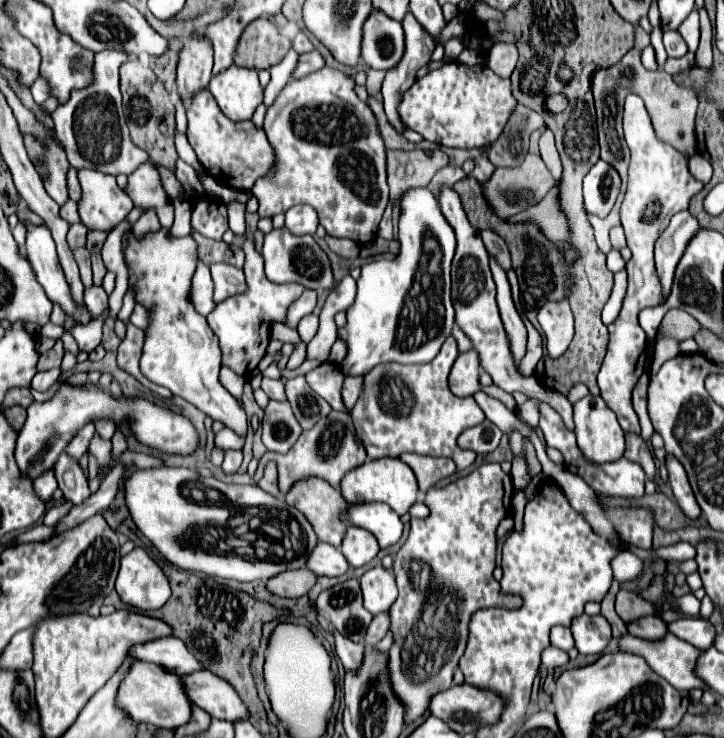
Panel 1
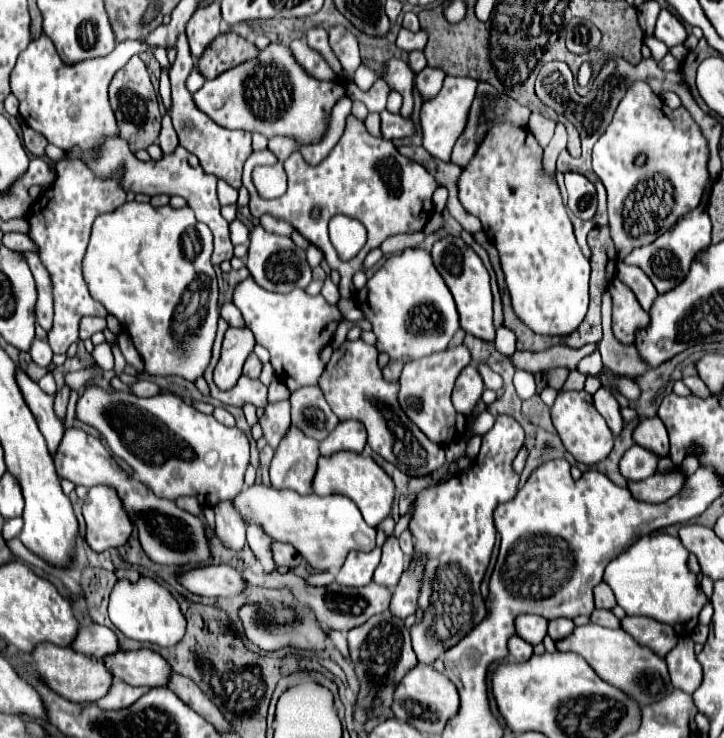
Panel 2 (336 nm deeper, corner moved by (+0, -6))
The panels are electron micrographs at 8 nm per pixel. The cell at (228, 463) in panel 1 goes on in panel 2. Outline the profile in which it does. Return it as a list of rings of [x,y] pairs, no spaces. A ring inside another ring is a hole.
[[[225,500],[219,502],[215,506],[215,530],[217,536],[221,538],[221,542],[233,550],[241,550],[245,544],[245,522],[241,522],[241,514],[237,514],[237,510],[233,510],[233,500]]]

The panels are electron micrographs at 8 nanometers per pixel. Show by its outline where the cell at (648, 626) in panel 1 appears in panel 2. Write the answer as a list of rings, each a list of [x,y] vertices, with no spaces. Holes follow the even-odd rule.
[[[595,610],[591,614],[591,622],[593,624],[599,624],[599,626],[605,626],[605,628],[621,628],[621,620],[611,612],[611,610]]]

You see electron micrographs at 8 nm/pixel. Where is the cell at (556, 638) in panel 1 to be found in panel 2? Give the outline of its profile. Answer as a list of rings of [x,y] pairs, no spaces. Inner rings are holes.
[[[521,614],[517,618],[517,636],[521,636],[523,640],[527,640],[529,644],[541,644],[543,638],[547,636],[547,620],[541,616],[529,616],[529,614]]]

